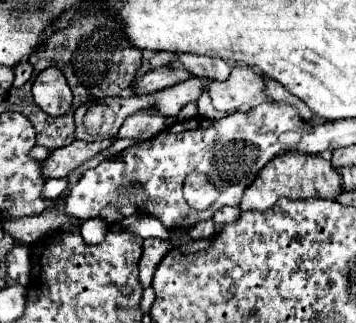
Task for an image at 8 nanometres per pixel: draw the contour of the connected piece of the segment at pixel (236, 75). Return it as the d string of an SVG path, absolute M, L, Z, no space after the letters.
M236 66L222 82L208 80L204 86L216 110L234 112L242 106L258 106L264 102L264 80L256 68Z

